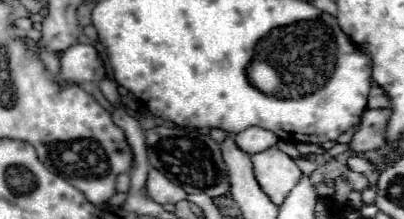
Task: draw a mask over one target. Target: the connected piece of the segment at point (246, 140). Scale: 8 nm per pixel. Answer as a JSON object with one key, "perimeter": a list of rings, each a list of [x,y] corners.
{"perimeter":[[[250,127],[242,133],[236,133],[234,141],[238,143],[238,147],[242,151],[246,151],[248,155],[254,155],[254,153],[260,153],[260,151],[266,151],[266,149],[274,147],[278,143],[278,135],[270,133],[268,129]]]}

